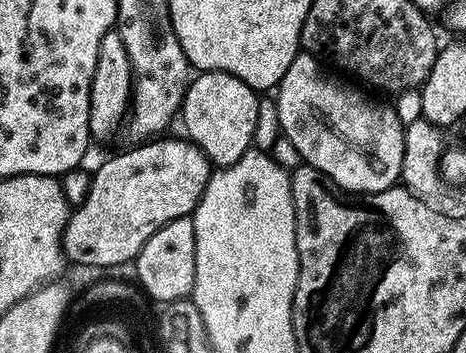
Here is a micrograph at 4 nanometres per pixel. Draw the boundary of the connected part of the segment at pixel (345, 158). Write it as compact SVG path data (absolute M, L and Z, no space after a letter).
M311 53L296 55L293 65L285 69L285 77L281 77L274 92L275 115L279 118L279 127L283 130L284 137L291 142L292 149L303 158L300 160L306 166L319 170L320 175L330 180L340 192L356 191L359 194L356 196L366 197L396 186L405 170L405 124L397 117L394 106L377 104L374 119L371 116L371 103L358 91L360 88L350 87L349 84L334 79L315 59L318 58Z

